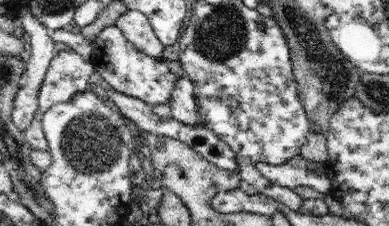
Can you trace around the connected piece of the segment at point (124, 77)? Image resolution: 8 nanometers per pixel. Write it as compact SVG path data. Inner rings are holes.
M116 25L104 27L93 41L93 46L91 61L94 68L114 91L138 98L150 106L169 105L172 92L184 75L180 62L144 54L133 46Z

